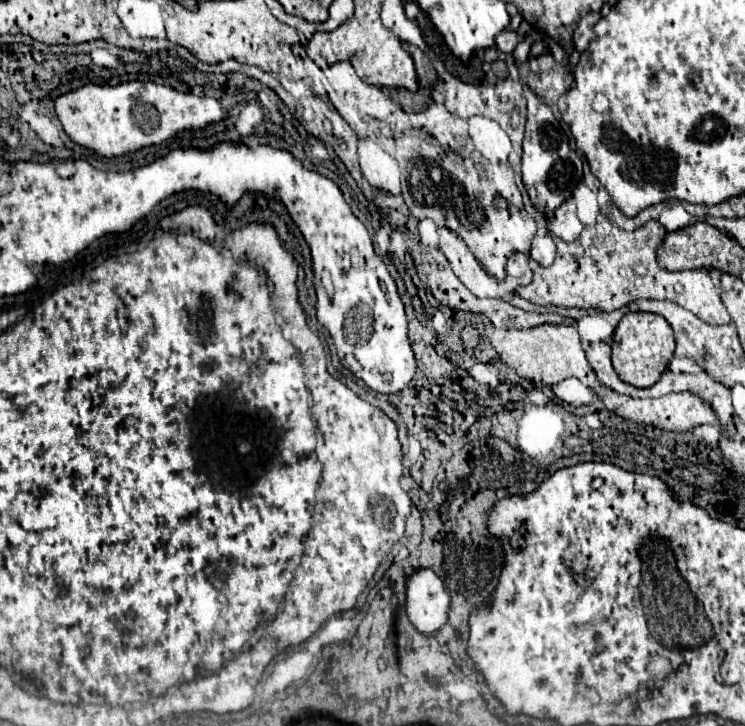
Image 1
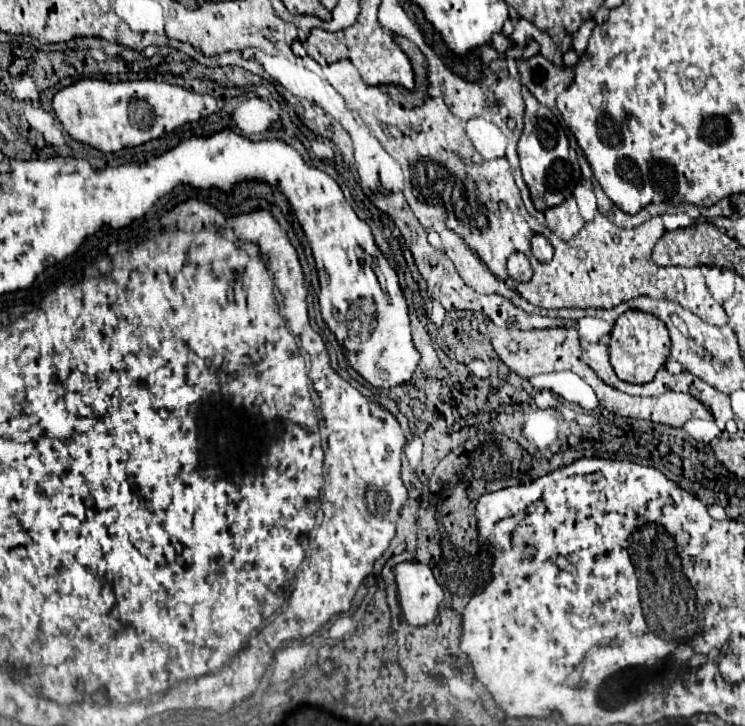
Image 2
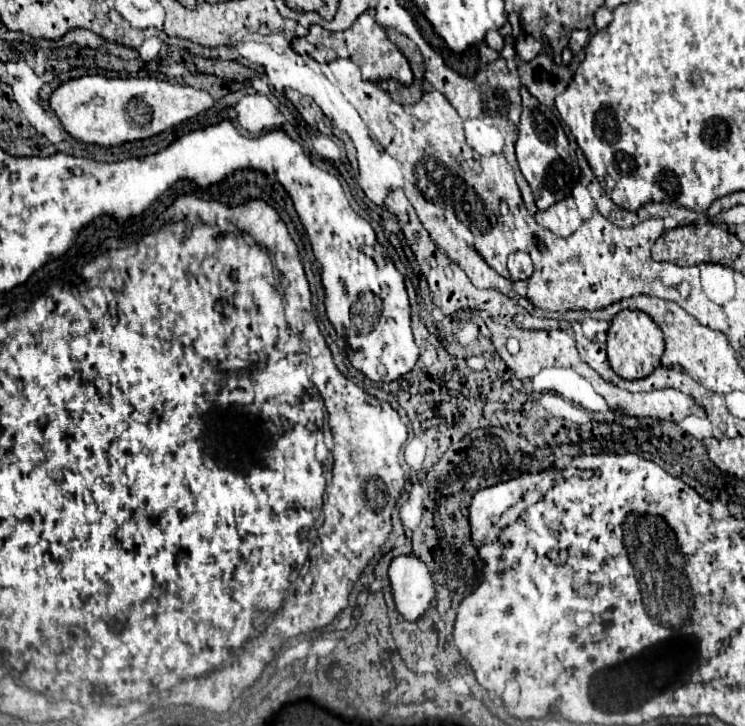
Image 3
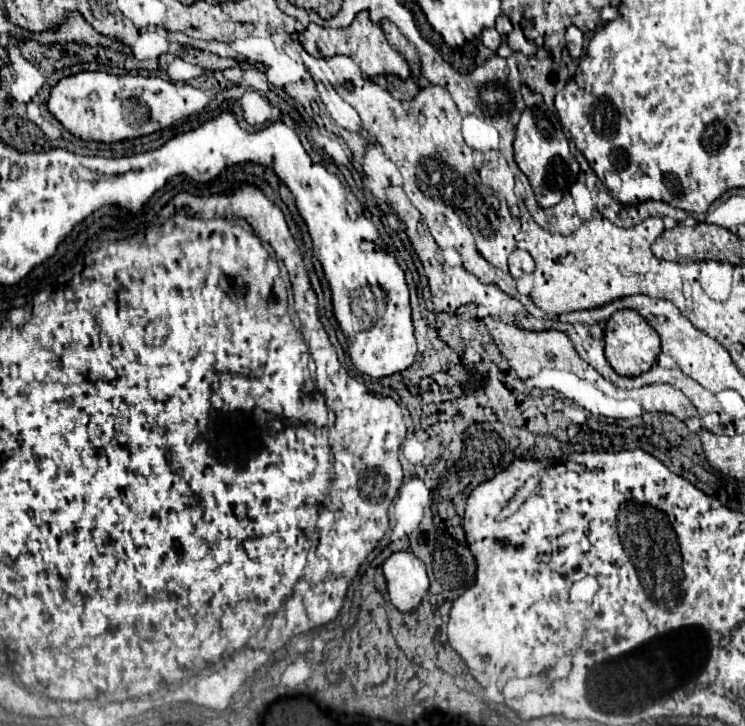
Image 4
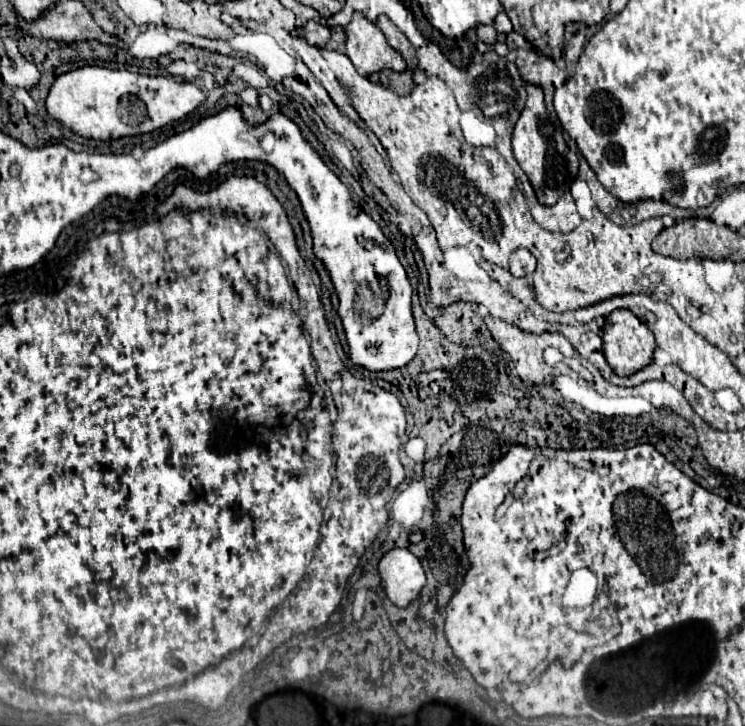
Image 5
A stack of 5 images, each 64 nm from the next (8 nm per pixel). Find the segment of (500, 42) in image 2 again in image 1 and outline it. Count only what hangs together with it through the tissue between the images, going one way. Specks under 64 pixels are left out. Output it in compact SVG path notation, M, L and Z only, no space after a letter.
M504 30L496 36L496 48L500 52L512 52L520 42L522 42L522 36L518 32L512 32L512 30Z

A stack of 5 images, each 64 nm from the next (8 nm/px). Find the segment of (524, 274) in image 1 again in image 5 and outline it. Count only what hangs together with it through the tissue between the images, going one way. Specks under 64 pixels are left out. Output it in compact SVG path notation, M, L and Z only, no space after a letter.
M520 248L510 256L510 274L512 276L518 276L518 278L528 276L534 272L534 268L536 268L536 258L528 250Z

